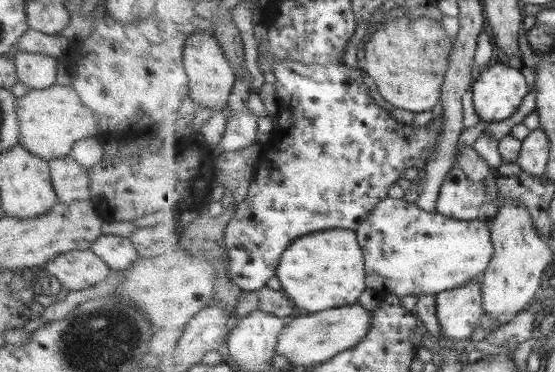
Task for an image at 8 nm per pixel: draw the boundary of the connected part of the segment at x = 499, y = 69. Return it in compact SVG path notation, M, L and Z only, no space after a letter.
M492 61L480 70L480 77L472 86L474 109L481 120L497 123L497 121L513 117L531 90L525 75L519 71L519 68L511 68L503 63Z

